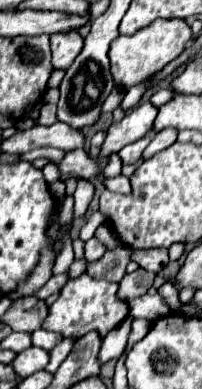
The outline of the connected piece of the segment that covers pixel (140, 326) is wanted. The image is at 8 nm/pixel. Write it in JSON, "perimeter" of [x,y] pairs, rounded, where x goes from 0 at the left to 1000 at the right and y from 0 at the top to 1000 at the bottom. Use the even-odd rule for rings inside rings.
{"perimeter":[[[663,817],[649,838],[649,856],[624,889],[629,902],[644,902],[644,895],[653,895],[673,879],[713,869],[743,846],[738,833],[743,823],[733,820]]]}

